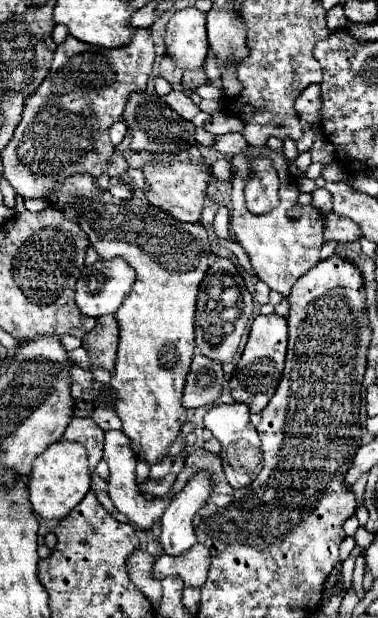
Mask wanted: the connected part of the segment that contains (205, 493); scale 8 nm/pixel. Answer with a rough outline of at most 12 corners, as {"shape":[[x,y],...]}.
{"shape":[[197,471],[161,517],[161,547],[179,557],[197,545],[193,517],[213,493]]}

